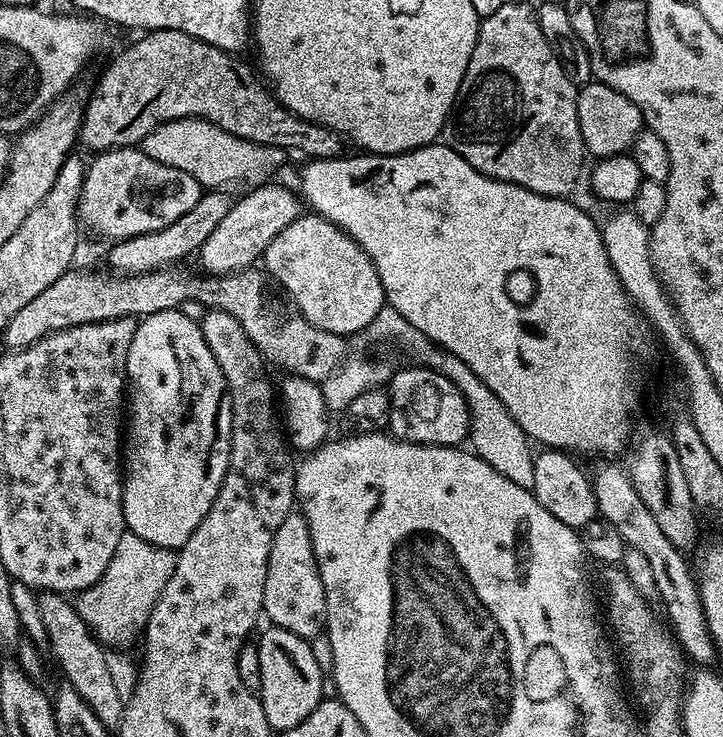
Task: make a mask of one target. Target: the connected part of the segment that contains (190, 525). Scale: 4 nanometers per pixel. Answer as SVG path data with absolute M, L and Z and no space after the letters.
M171 308L162 310L158 314L145 316L137 323L134 330L134 342L130 342L130 354L126 358L126 400L130 405L130 415L126 420L126 451L122 456L122 479L124 481L122 510L127 531L138 534L138 538L146 538L146 542L150 542L154 546L179 550L190 538L190 534L194 534L194 530L198 530L198 522L202 522L202 518L206 518L210 506L214 506L214 498L218 498L218 490L222 486L222 478L226 474L230 462L232 404L228 401L222 370L218 366L214 354L210 354L210 346L206 346L206 338L202 338L202 330L197 321L186 318L186 314Z

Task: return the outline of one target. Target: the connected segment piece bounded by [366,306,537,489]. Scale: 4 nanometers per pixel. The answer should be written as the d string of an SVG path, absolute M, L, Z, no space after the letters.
M387 306L378 310L374 322L370 322L366 330L366 336L372 340L385 340L388 344L397 344L416 359L413 361L417 365L433 368L435 372L450 378L450 382L454 382L454 386L462 390L472 414L472 429L468 431L471 451L486 462L490 462L490 466L494 466L498 474L510 478L510 482L514 482L517 486L530 489L534 486L534 462L537 453L532 452L533 441L528 439L522 426L514 422L510 410L502 406L502 398L498 398L498 394L494 394L494 390L490 390L490 386L486 386L486 382L482 382L482 378L478 378L478 374L474 374L474 370L470 370L470 366L462 362L462 358L438 347L433 340L426 338L426 334L422 334L422 330L414 330L414 326L410 326L410 322L406 322L406 318L398 314L398 310Z

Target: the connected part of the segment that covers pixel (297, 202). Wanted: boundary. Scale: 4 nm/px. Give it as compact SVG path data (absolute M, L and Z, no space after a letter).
M272 182L261 183L264 184L261 188L246 193L241 200L237 199L233 203L230 214L226 214L226 218L222 218L222 222L218 222L218 226L214 226L214 234L210 234L210 238L206 238L206 242L202 242L198 261L200 260L201 266L199 265L199 267L205 273L226 276L229 272L242 272L253 267L263 257L270 242L274 242L274 238L278 238L278 234L282 234L282 230L286 230L286 226L290 226L290 222L294 222L302 215L301 197L293 189L292 193L290 189L283 188L280 184L268 183Z

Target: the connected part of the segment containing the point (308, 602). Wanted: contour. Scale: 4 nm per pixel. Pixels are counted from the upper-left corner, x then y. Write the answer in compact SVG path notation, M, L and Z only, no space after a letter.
M296 510L289 514L282 526L278 526L278 534L274 534L274 542L270 546L263 615L267 619L269 616L275 627L290 630L290 634L298 634L309 642L326 628L326 594L314 556L310 526L303 514Z

